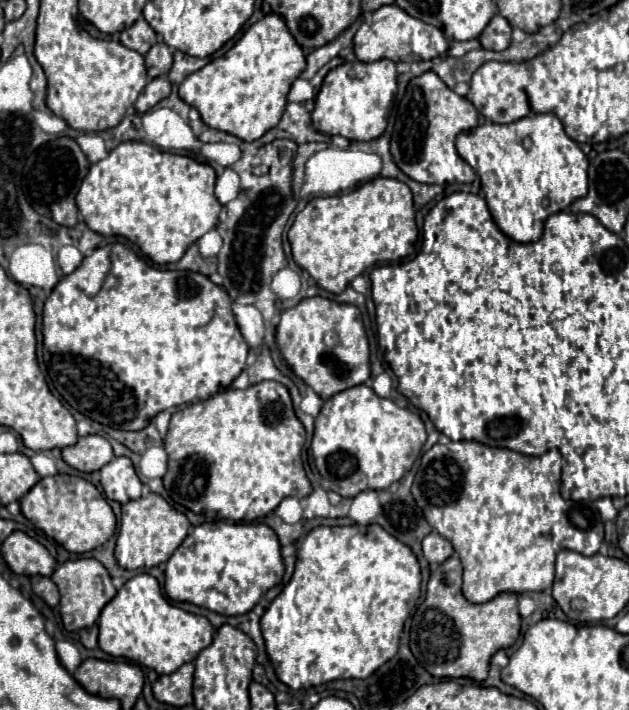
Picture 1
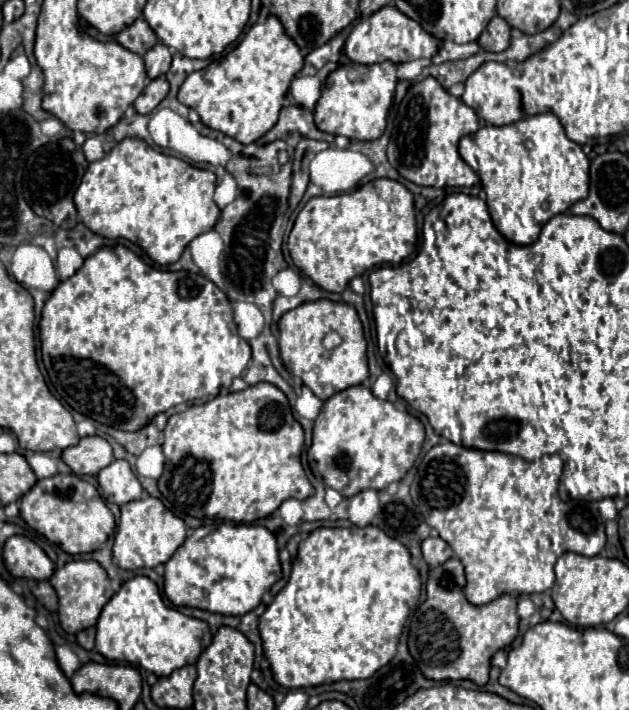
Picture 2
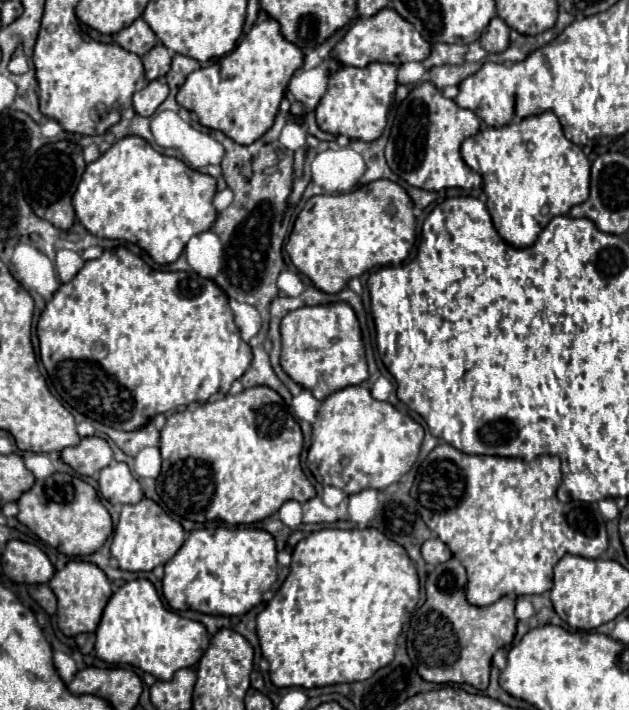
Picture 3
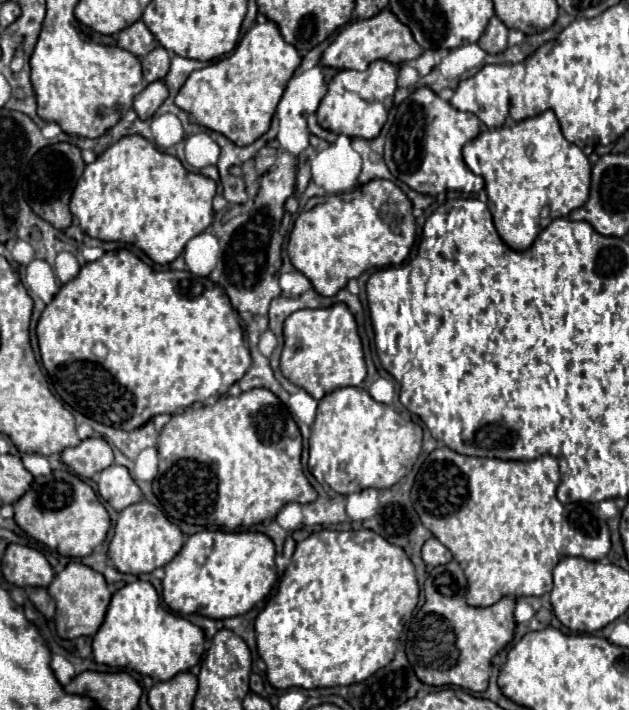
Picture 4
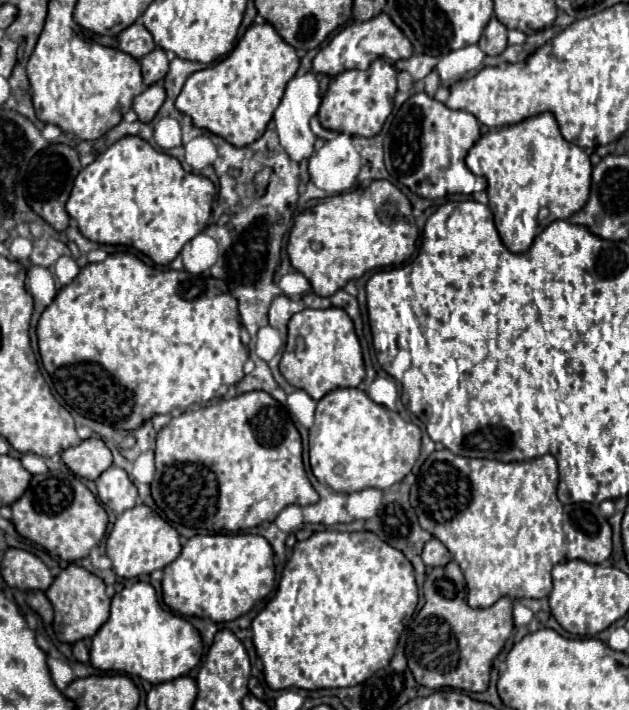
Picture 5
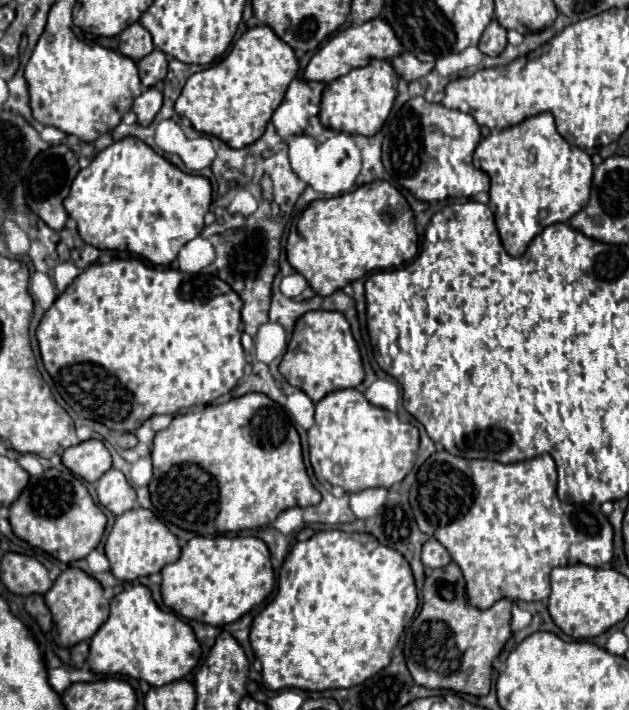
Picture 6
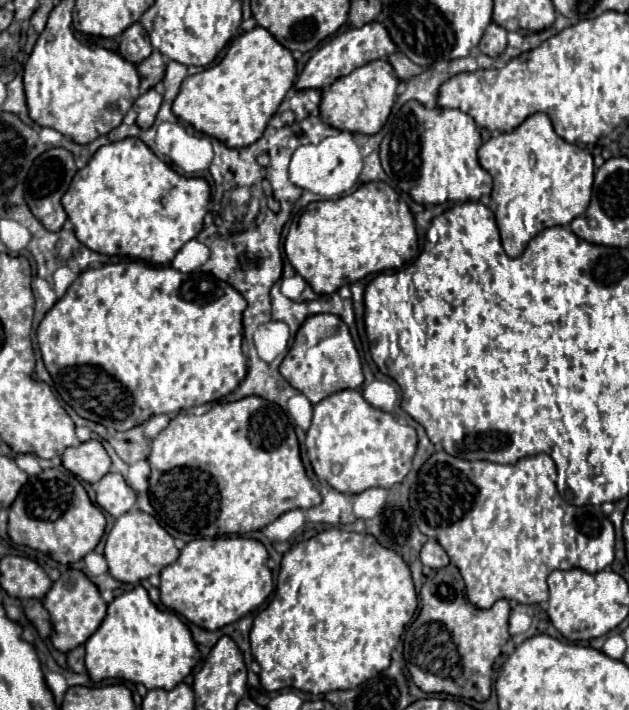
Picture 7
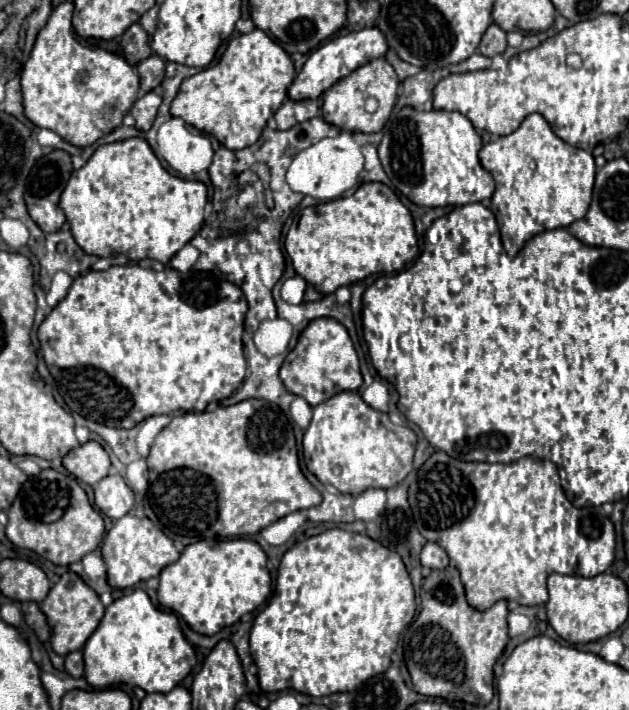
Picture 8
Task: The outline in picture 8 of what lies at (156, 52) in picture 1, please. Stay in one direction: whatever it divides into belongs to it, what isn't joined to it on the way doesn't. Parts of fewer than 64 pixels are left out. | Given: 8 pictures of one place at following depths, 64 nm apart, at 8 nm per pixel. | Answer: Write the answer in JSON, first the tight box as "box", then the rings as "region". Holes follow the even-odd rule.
{"box":[136,54,166,92],"region":[[[152,54],[150,58],[146,58],[140,64],[136,64],[136,72],[140,76],[142,92],[150,92],[162,82],[164,68],[166,68],[166,64],[164,64],[164,60],[158,54]]]}

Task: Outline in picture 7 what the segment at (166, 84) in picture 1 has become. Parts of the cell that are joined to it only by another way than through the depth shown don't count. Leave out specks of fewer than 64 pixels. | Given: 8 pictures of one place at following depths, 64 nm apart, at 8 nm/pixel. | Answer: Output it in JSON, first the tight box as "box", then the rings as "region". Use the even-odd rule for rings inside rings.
{"box":[134,88,162,128],"region":[[[150,88],[142,96],[138,96],[138,100],[134,102],[134,110],[138,114],[136,124],[140,128],[150,128],[154,124],[158,110],[160,110],[160,104],[162,104],[162,96],[154,88]]]}

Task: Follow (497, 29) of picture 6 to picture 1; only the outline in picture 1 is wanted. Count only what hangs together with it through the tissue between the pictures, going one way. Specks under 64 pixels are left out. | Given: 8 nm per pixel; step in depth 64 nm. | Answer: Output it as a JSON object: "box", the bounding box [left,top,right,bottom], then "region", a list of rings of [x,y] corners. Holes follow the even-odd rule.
{"box":[478,14,512,50],"region":[[[496,14],[482,30],[478,40],[486,50],[506,50],[512,40],[512,26],[500,14]]]}

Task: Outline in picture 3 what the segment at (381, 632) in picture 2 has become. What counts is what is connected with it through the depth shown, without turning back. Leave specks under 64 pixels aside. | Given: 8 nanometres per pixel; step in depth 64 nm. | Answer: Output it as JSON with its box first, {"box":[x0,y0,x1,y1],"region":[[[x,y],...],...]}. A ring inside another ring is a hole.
{"box":[256,528,420,688],"region":[[[324,528],[298,542],[286,582],[256,618],[260,648],[278,688],[314,688],[370,678],[394,658],[404,620],[418,604],[420,582],[406,550],[376,528]]]}

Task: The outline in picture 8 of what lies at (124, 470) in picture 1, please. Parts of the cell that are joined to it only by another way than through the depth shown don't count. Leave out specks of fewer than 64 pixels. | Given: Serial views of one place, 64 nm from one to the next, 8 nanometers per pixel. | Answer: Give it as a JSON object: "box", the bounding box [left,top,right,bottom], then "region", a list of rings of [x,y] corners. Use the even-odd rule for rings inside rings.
{"box":[94,474,134,520],"region":[[[108,474],[94,486],[94,504],[108,518],[118,520],[134,508],[134,492],[120,474]]]}

